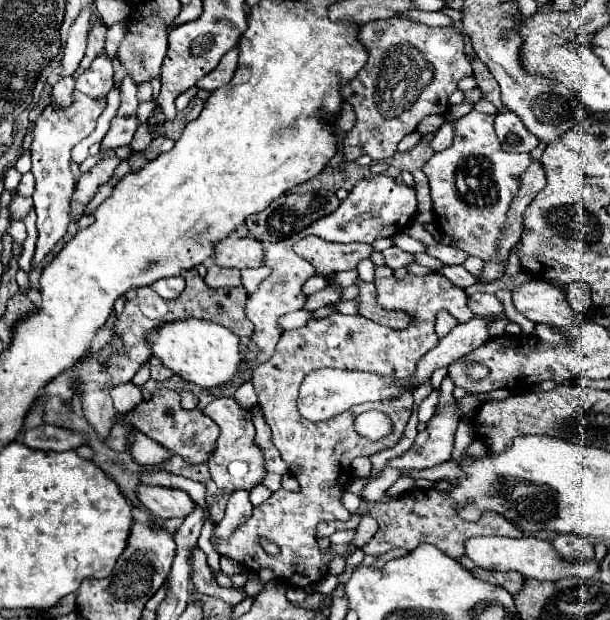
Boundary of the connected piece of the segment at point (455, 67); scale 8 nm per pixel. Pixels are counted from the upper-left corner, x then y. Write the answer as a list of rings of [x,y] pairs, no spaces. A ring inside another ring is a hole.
[[[405,19],[369,21],[359,29],[359,43],[369,51],[369,59],[359,75],[341,85],[341,95],[353,105],[357,121],[343,139],[345,161],[361,155],[387,159],[397,151],[399,141],[417,131],[421,119],[449,111],[449,97],[457,83],[471,73],[463,53],[463,35],[455,27],[427,27]]]

